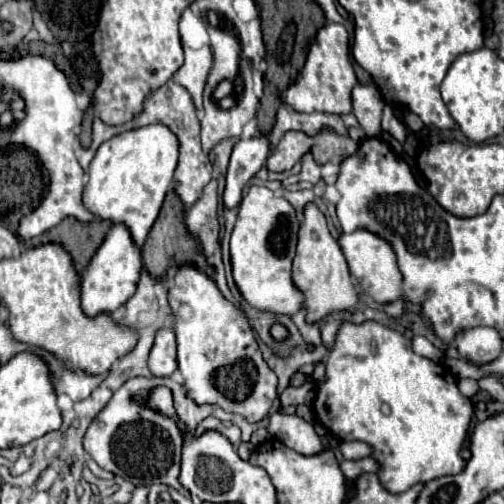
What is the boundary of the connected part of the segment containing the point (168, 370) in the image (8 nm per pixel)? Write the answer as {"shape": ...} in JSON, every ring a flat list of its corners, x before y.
{"shape":[[159,330,149,356,149,370,155,376,171,376,177,370,177,342,173,330]]}

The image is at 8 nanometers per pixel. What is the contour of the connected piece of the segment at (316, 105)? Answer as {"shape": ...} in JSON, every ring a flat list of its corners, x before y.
{"shape":[[327,24,323,26,315,42,309,48,307,62,301,70,301,78,283,92,281,100,291,108,291,110,301,110,301,112,329,112,329,114,347,114,351,112,351,90,357,84,357,76,353,70,353,64,349,60,349,34,343,24]]}

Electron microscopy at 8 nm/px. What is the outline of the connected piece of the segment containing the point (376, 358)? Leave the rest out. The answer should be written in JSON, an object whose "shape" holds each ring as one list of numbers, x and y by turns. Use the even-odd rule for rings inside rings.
{"shape":[[373,320,363,324,343,322,335,346,325,358,325,366,327,378,317,384,317,398,313,402,317,420,341,440,361,440,371,444,373,458,381,464,379,480,389,492,405,492,417,482,425,484,463,470,465,460,459,456,459,448,467,436,473,404,459,392,455,376,449,374,443,364,413,352,409,338]]}

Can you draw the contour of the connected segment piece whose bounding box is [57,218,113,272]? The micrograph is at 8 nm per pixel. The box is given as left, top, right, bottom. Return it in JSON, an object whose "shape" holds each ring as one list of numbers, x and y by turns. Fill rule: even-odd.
{"shape":[[77,218,63,220,61,226,57,226,57,242,67,246,67,250,73,256,73,262,79,272,87,268,93,254,99,250,107,230,111,228,111,222,95,220,95,222,79,222]]}

